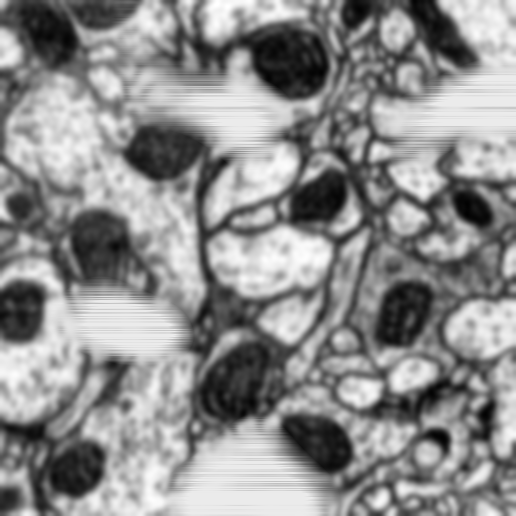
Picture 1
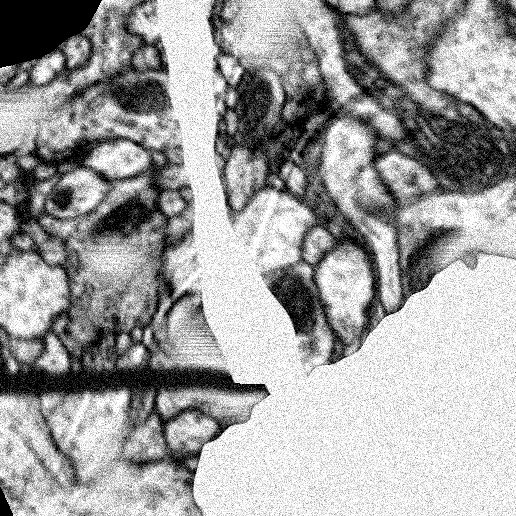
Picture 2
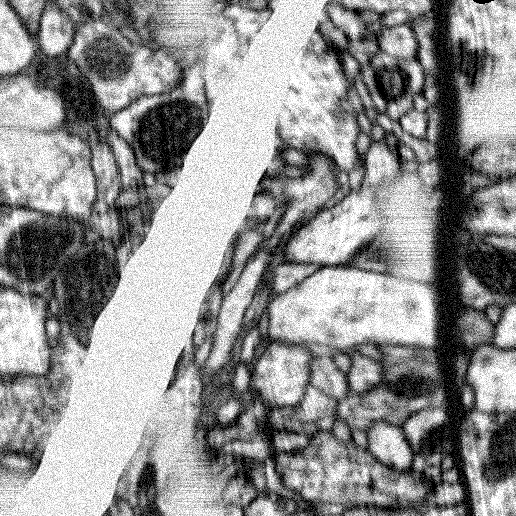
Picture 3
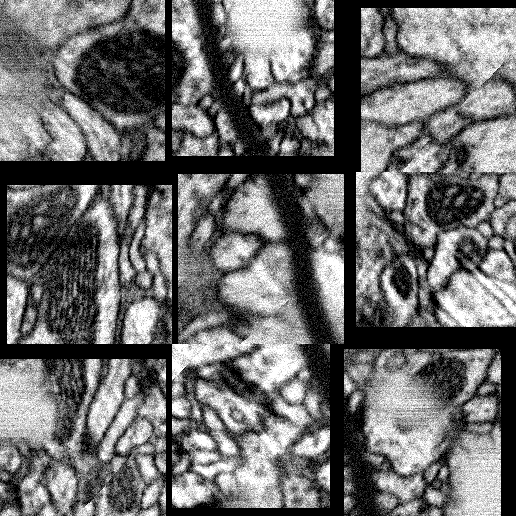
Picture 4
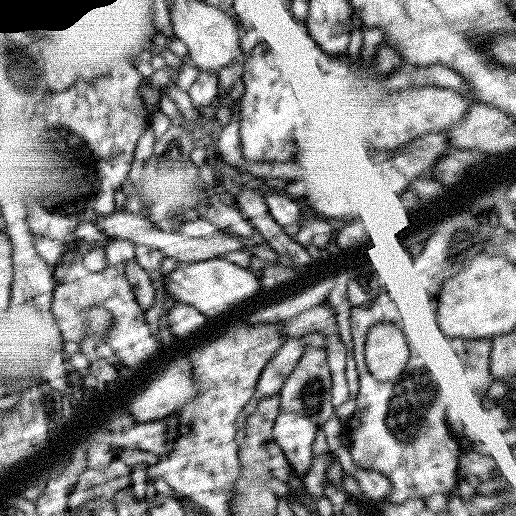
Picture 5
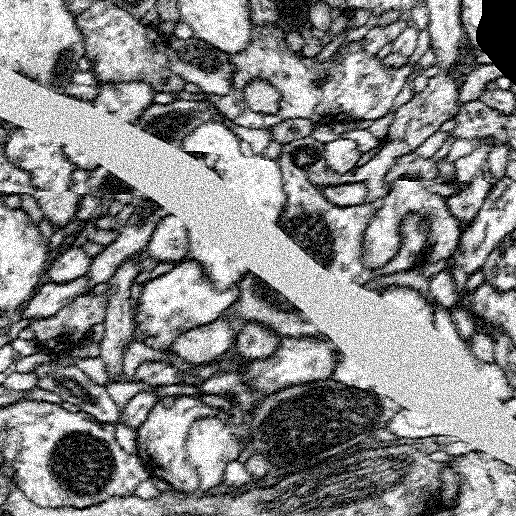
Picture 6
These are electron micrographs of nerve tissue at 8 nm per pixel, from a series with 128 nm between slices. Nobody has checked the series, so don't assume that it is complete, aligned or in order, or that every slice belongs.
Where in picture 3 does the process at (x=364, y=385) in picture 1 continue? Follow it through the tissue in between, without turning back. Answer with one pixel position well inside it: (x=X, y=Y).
(x=388, y=446)

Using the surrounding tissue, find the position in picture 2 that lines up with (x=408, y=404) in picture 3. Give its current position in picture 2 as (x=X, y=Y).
(x=127, y=196)

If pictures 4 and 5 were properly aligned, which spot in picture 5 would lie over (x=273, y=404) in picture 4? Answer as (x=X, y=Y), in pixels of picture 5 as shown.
(x=223, y=445)

